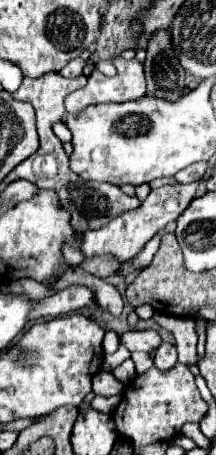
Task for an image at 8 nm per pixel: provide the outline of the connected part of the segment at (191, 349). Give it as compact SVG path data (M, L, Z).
M155 313L153 319L171 331L175 339L175 347L178 353L178 362L181 365L197 364L198 333L195 333L195 323L189 317L173 317L173 315L159 315Z

